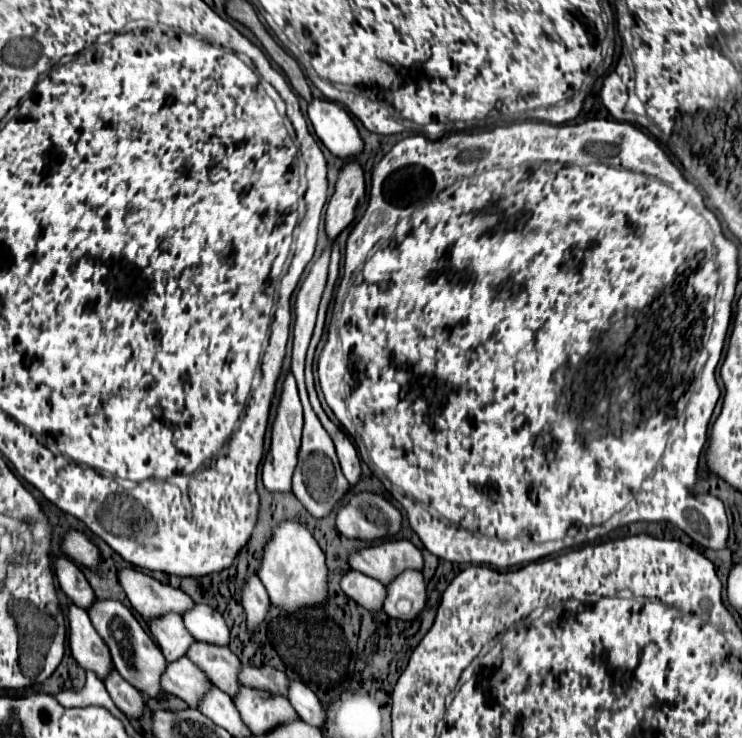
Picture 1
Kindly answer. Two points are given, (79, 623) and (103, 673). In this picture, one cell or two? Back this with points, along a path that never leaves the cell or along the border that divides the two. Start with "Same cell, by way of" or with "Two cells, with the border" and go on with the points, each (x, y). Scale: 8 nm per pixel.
Same cell, by way of (81, 645)

